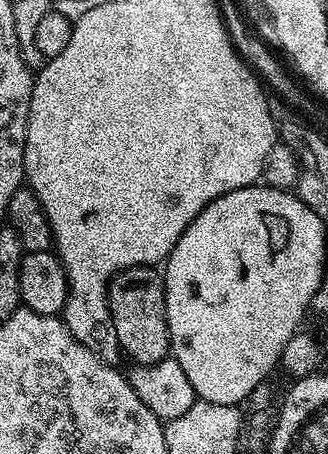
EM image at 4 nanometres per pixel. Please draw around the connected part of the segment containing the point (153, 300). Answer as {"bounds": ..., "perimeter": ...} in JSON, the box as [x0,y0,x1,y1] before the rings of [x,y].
{"bounds":[109,266,171,367],"perimeter":[[[156,266],[123,269],[109,281],[109,308],[118,348],[138,367],[156,367],[171,355],[163,275]]]}

